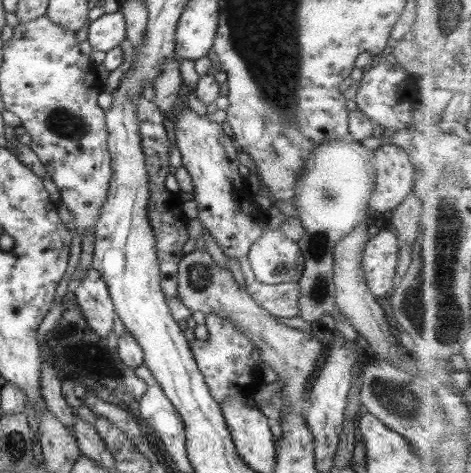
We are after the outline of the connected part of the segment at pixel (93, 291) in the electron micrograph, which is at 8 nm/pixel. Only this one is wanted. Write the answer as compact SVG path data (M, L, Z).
M88 270L88 277L74 288L74 294L82 317L100 338L106 340L108 332L113 330L115 307L98 271Z

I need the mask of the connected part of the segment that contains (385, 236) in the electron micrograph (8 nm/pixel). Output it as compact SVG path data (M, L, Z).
M393 229L381 230L366 244L362 267L365 280L374 297L383 297L392 292L397 283L399 243Z

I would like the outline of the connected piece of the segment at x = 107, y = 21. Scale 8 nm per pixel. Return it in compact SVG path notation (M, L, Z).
M120 10L105 13L87 26L88 44L98 52L108 52L120 47L126 39L126 21Z

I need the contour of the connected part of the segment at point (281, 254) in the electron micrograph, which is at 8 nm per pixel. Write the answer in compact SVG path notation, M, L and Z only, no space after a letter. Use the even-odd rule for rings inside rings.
M279 229L265 230L258 241L250 247L248 260L256 280L268 285L297 284L305 270L305 259L298 243L290 241Z

